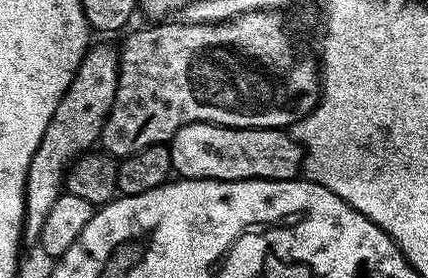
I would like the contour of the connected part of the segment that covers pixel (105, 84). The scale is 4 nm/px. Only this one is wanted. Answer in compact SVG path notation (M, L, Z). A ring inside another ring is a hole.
M96 43L94 46L88 47L87 52L83 55L83 61L81 62L81 66L77 66L73 82L69 86L69 90L61 98L61 102L57 106L57 110L53 114L53 118L49 122L49 126L45 126L45 134L41 138L41 146L37 146L37 150L33 154L33 162L29 162L29 166L27 167L27 189L25 190L25 206L27 209L23 211L23 227L21 229L21 232L22 235L26 237L26 239L28 236L28 238L31 239L31 242L38 241L39 235L41 234L41 226L45 226L45 218L48 216L49 210L52 209L53 202L57 202L57 198L59 196L62 196L65 191L65 177L68 168L71 166L71 161L76 160L77 157L83 155L85 152L92 151L93 146L100 143L101 137L103 135L103 127L107 121L107 116L111 112L111 107L113 106L113 98L117 94L117 78L119 77L119 54L114 47L111 49L106 48L106 46L103 44L97 44L98 43Z

